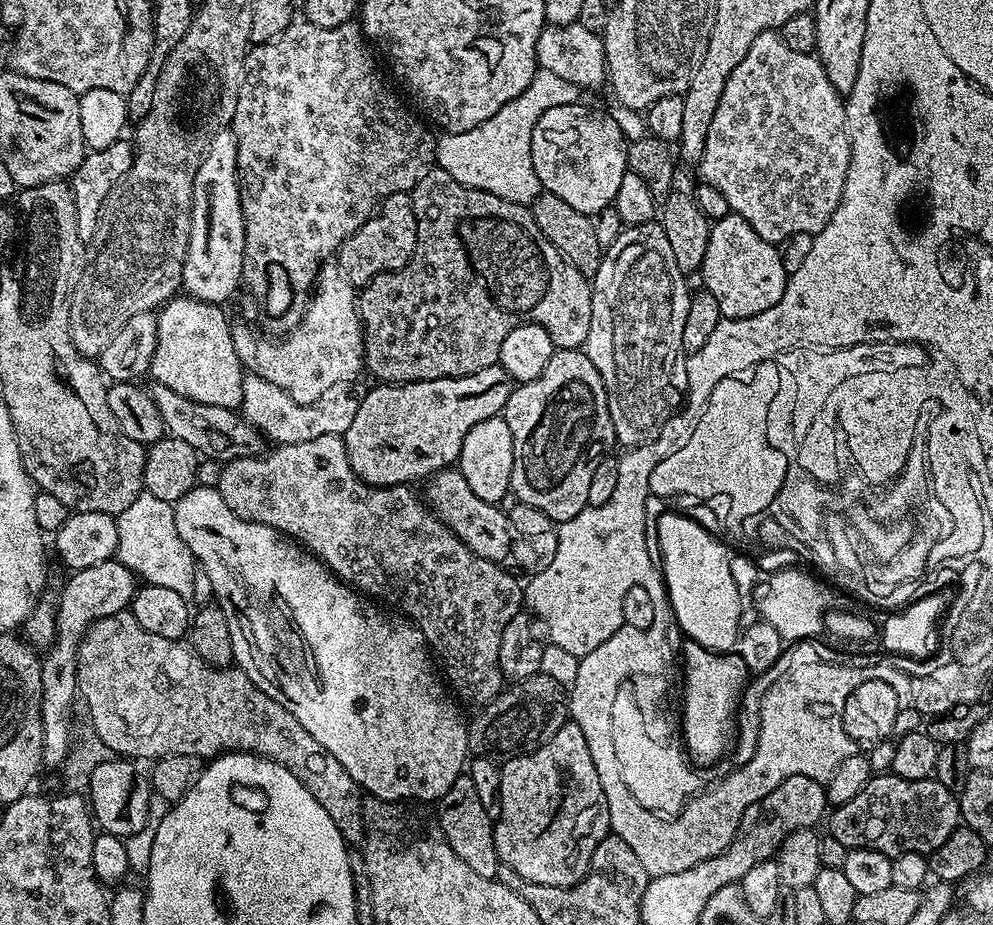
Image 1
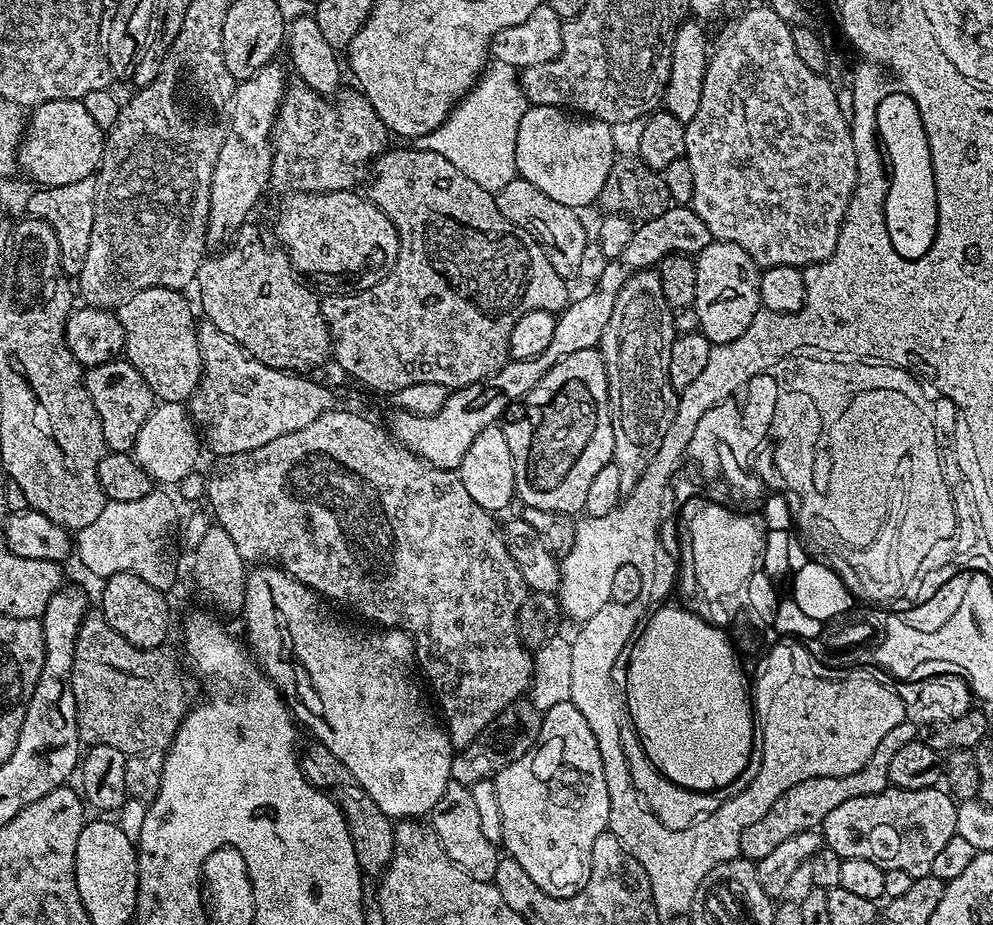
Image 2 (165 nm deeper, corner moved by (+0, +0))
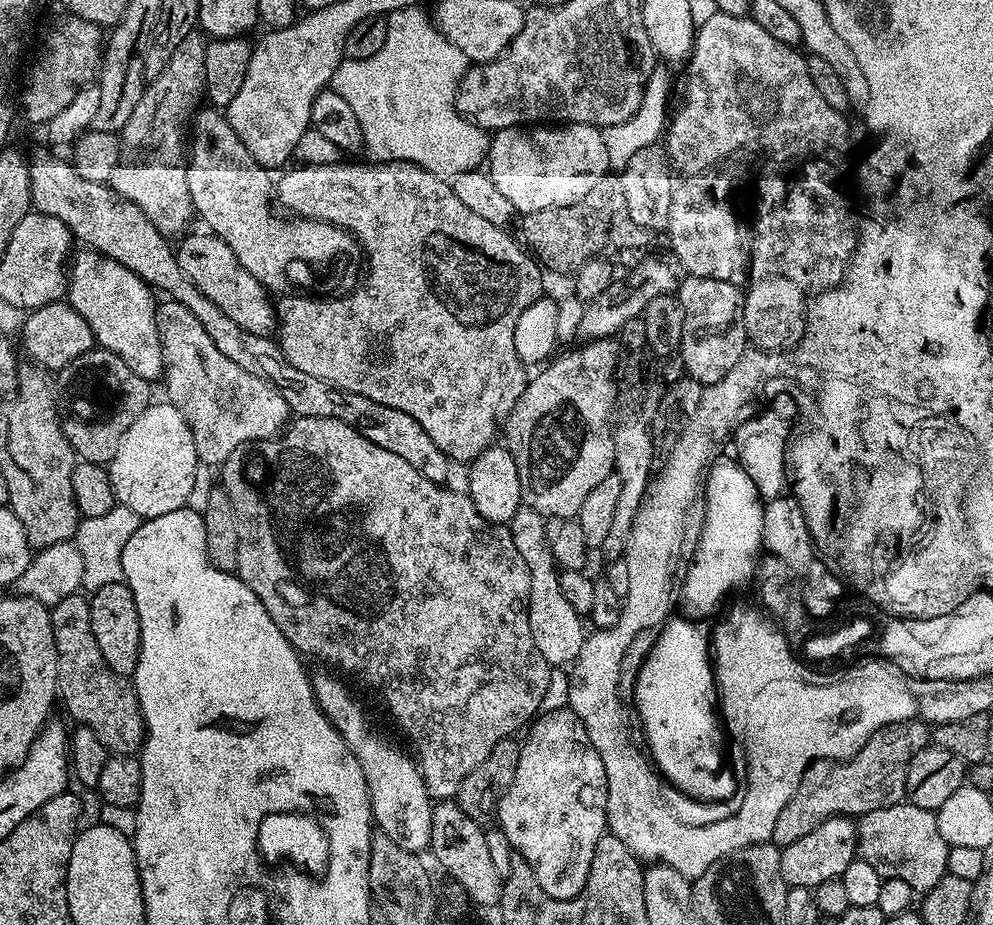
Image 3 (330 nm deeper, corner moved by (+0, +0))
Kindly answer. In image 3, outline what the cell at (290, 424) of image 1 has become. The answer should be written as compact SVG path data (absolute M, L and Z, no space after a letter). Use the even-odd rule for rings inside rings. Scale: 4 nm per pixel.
M175 298L165 301L158 308L158 323L164 346L166 381L168 380L166 396L173 406L180 408L193 432L198 460L220 466L226 458L230 458L230 454L234 454L238 446L248 444L251 440L270 440L280 435L290 420L290 409L283 394L269 380L226 358L226 354L222 354L222 350L218 350L218 346L210 338L205 321L201 317L199 320L193 309L187 308Z

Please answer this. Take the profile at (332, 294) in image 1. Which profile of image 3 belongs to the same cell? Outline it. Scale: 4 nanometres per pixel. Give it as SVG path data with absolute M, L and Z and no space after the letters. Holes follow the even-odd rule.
M213 234L206 236L188 236L181 242L175 253L176 260L181 266L182 274L198 288L201 297L212 303L211 307L222 313L226 318L238 322L242 330L250 334L268 336L276 320L272 317L272 304L268 301L269 289L260 284L238 262L234 251L222 240Z

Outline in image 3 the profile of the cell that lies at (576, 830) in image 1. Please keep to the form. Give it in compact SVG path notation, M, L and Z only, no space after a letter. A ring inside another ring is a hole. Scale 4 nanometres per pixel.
M556 706L550 711L553 712L545 711L527 729L528 737L520 744L518 766L507 781L508 789L500 800L500 809L497 810L496 816L500 819L498 827L506 834L513 853L527 862L541 890L555 900L569 900L584 888L586 878L590 874L594 850L600 837L605 835L608 822L608 787L602 758L598 758L598 750L594 750L580 719L567 706Z

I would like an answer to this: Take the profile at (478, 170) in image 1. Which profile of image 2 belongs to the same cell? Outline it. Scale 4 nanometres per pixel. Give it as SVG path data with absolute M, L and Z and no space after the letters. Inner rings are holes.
M496 62L491 65L491 68L473 84L471 92L453 107L452 113L448 115L444 125L441 128L435 128L429 136L419 137L418 144L419 147L427 148L434 154L442 154L442 158L446 158L446 162L454 162L454 166L458 166L458 170L462 170L462 174L474 178L474 182L478 182L478 186L495 194L502 186L506 186L506 182L517 179L516 138L518 122L522 122L526 101L517 73L509 64Z

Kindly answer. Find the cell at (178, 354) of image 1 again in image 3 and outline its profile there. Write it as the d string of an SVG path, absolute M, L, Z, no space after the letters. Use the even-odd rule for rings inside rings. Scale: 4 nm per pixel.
M95 250L80 251L84 252L77 251L70 264L70 283L66 288L67 303L92 327L95 343L99 347L118 354L118 358L122 358L122 362L126 362L126 366L130 366L130 370L134 370L134 374L138 374L144 380L155 382L159 376L161 379L165 375L166 365L158 323L158 304L157 301L152 301L153 289L140 277L135 276L129 268L111 260L109 256L102 256Z

